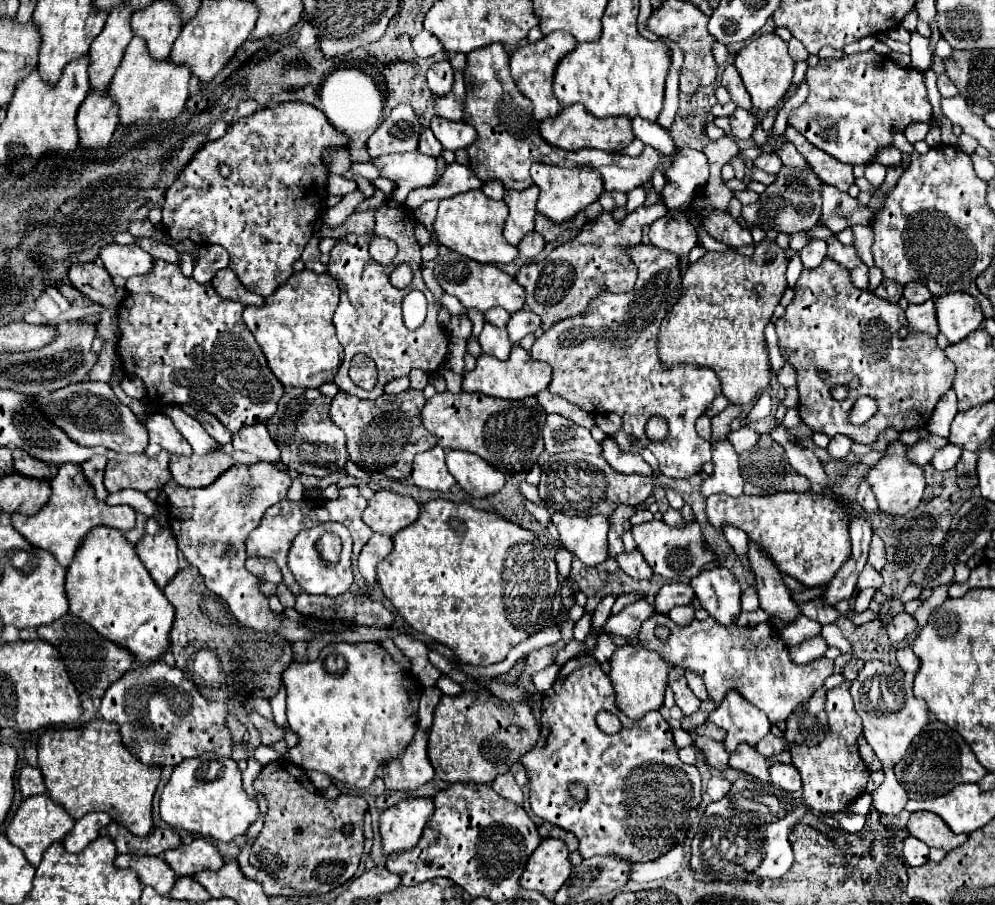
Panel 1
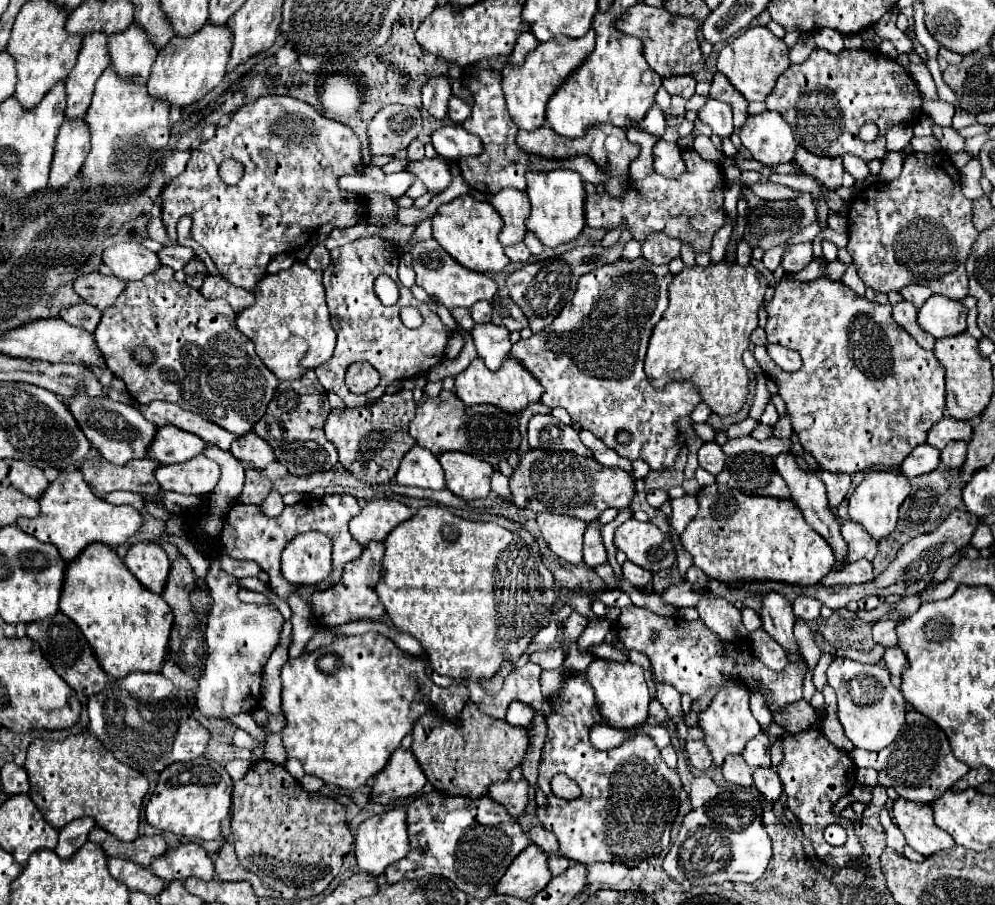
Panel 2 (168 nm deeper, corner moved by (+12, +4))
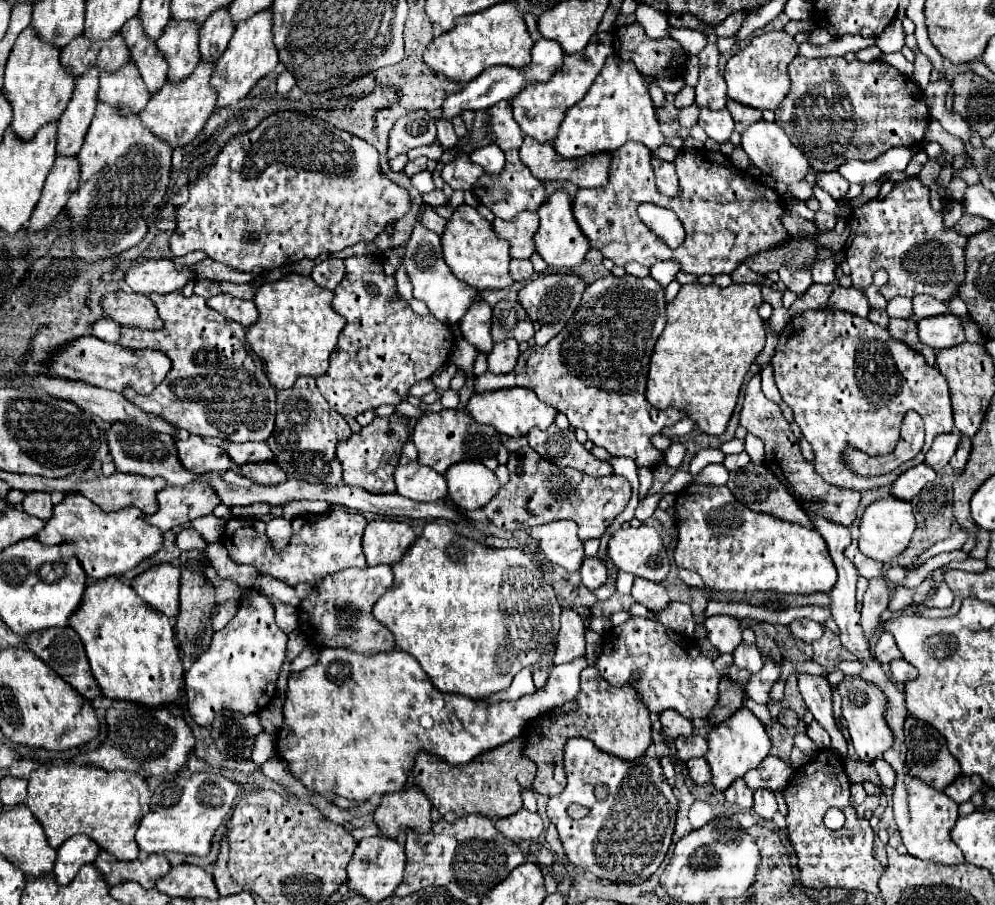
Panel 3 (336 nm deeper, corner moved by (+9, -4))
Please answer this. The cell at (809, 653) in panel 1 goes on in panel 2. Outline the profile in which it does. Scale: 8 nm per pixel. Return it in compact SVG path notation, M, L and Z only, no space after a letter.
M760 629L750 633L750 643L756 651L756 657L760 657L762 663L772 671L782 671L788 665L788 651L780 647L780 643L776 643L766 631Z

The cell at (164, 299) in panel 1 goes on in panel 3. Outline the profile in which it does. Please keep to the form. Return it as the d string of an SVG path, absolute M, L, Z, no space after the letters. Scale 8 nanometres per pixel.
M181 291L171 295L149 295L159 311L159 317L165 323L163 331L139 331L121 327L121 345L131 349L157 349L165 353L173 367L163 379L163 383L151 395L131 395L125 391L125 397L131 399L137 407L151 415L159 415L169 423L175 423L179 429L187 429L193 435L201 437L219 437L231 443L247 443L247 441L267 441L275 427L275 387L269 383L261 361L251 351L245 341L245 329L239 323L225 319L215 309L211 309L203 297L183 297Z

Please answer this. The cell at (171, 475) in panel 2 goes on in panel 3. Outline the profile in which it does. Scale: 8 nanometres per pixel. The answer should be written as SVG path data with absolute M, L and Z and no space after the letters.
M189 483L187 487L171 487L171 485L167 485L165 489L159 491L157 503L159 503L159 509L157 509L155 515L147 517L147 523L155 525L159 531L165 533L165 531L169 531L173 527L183 527L183 525L191 523L197 517L211 515L213 509L219 505L219 497L205 483Z

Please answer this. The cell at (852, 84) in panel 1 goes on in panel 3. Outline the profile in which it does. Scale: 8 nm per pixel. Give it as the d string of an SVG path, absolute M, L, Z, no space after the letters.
M797 55L789 67L789 75L791 75L791 91L787 93L787 97L783 99L783 103L777 107L775 111L775 123L779 123L779 127L783 131L787 131L787 137L791 139L791 143L795 147L799 147L799 151L803 151L803 155L807 155L813 171L823 173L823 171L837 171L843 163L847 161L873 161L879 155L883 155L885 151L889 151L891 147L911 147L915 143L919 143L923 139L923 133L929 125L929 109L925 105L923 99L923 91L921 87L907 75L901 75L893 65L885 63L885 61L871 61L871 63L863 63L863 61L845 61L843 57L815 57L815 59L807 59L803 55Z

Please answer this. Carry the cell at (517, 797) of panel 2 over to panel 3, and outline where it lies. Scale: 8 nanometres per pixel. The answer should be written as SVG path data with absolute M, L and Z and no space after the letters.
M527 809L511 815L511 819L499 819L493 823L495 823L497 831L501 831L513 843L537 841L537 837L543 831L543 821L541 821L539 813L531 813Z

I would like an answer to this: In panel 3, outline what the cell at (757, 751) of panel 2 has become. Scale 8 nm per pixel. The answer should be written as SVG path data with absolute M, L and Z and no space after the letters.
M769 755L759 763L759 767L747 771L747 775L743 775L743 781L751 791L757 791L757 789L777 791L777 789L785 789L791 783L793 775L795 775L795 769L791 765L787 765L779 757Z

